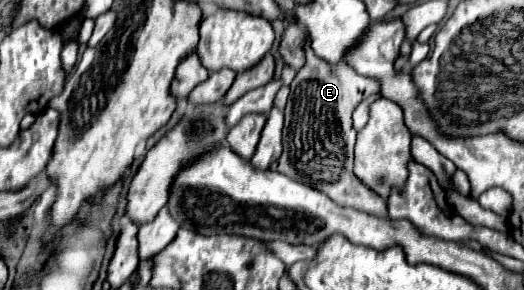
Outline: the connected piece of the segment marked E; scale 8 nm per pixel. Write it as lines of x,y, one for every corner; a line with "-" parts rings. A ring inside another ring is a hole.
306,44
306,64
302,70
298,70
290,86
284,112
284,118
294,120
294,124
286,124
282,156
270,166
270,170
282,172
292,180
318,188
340,206
350,206
374,216
386,216
386,202
352,174
356,142
352,112
364,98
376,92
380,92
376,80
358,76
354,68
344,62
338,66
326,64
314,56
310,44

